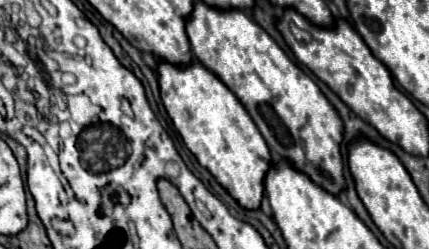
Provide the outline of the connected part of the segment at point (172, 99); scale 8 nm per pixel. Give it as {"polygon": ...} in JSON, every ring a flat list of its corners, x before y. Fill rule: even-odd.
{"polygon":[[160,62,158,78,162,102,188,150,242,208,258,210,272,154,240,100,200,62,192,62,186,68]]}

